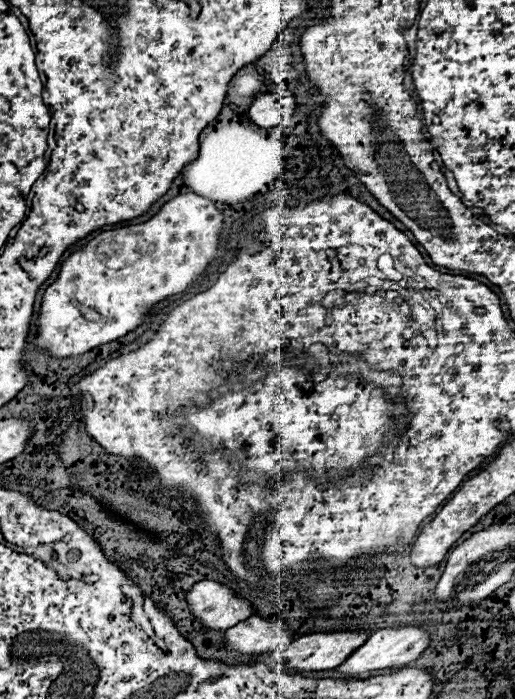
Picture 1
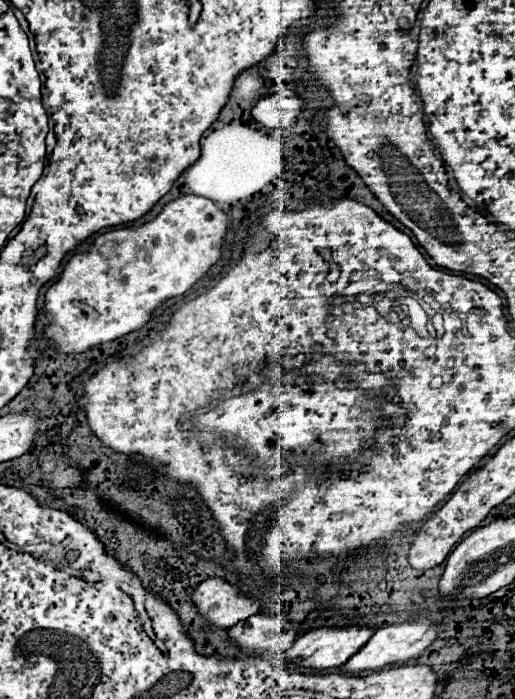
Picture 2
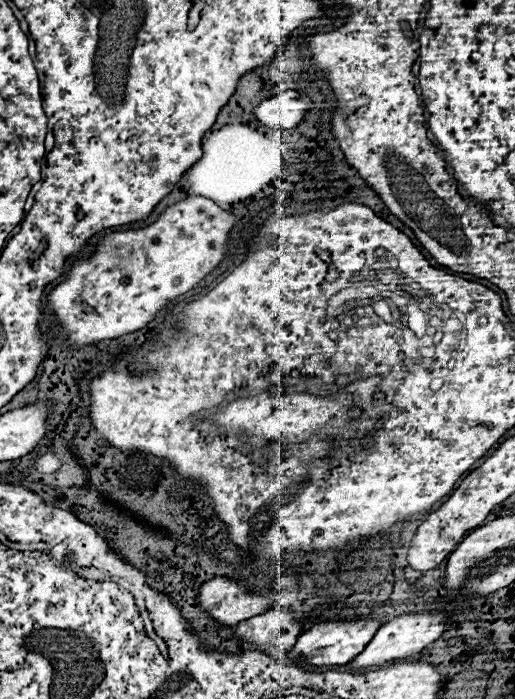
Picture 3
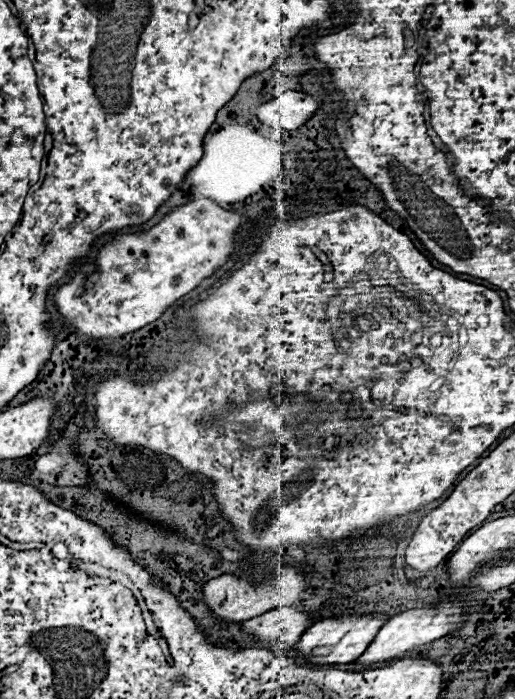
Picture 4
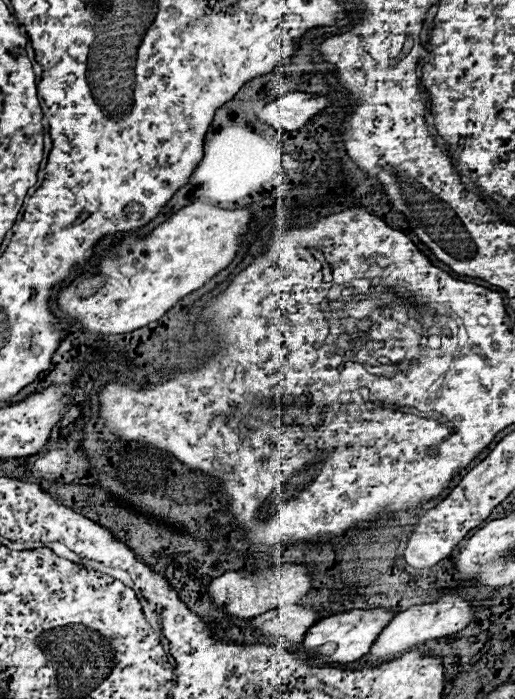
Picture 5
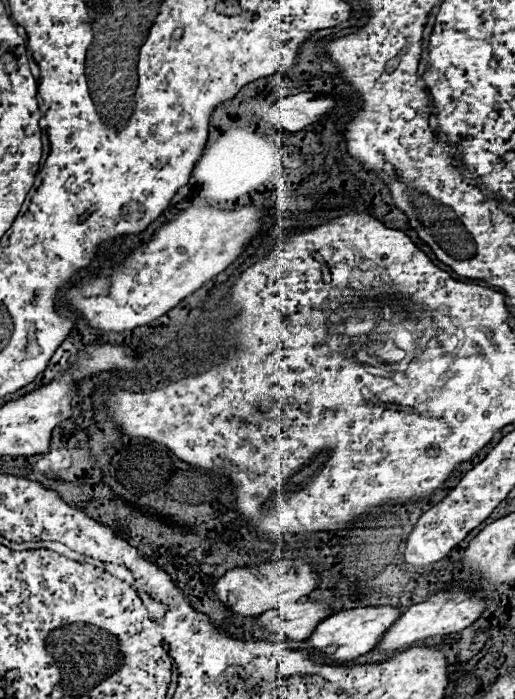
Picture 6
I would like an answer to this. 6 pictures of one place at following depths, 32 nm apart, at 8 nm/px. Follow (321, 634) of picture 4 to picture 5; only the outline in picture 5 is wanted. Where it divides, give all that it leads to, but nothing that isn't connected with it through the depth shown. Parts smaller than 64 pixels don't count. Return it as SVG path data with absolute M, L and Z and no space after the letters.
M380 608L378 610L350 610L350 612L344 612L344 614L322 618L318 624L314 624L306 632L306 636L302 640L302 650L308 652L308 658L318 662L318 664L354 662L370 650L370 644L376 640L378 632L382 632L382 628L392 618L394 618L392 612L380 610Z

